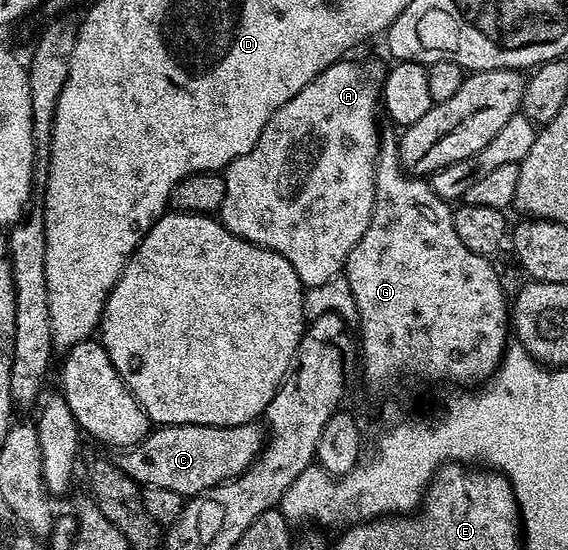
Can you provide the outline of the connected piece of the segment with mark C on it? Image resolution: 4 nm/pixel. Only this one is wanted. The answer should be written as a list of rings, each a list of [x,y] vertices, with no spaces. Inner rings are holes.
[[[257,423],[230,427],[169,424],[153,429],[141,443],[119,451],[114,461],[141,487],[173,490],[189,498],[239,476],[262,451],[265,437]]]

